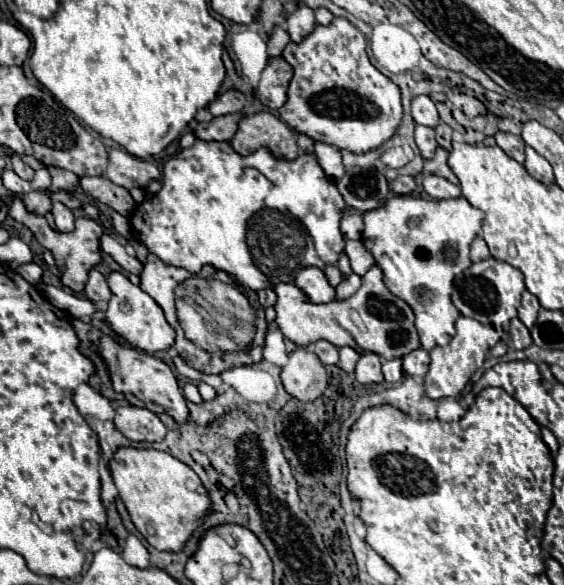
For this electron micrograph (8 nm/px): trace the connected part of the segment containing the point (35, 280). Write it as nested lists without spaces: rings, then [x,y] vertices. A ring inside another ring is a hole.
[[[35,263],[21,265],[16,271],[32,285],[37,285],[42,280],[43,270]]]

